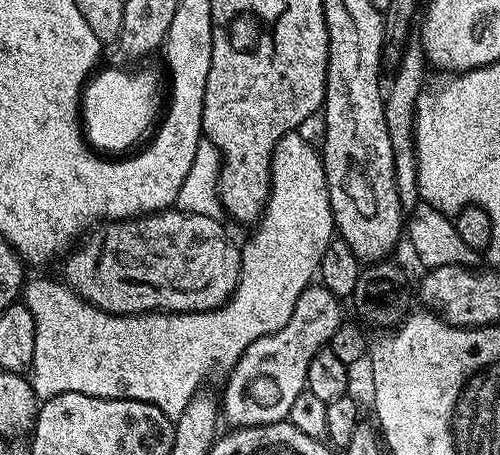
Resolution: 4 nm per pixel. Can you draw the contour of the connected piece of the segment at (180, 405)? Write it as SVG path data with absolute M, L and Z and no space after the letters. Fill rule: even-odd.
M299 131L287 133L275 144L267 207L257 222L255 234L248 239L247 246L242 246L243 262L235 294L219 309L204 313L106 313L88 303L62 280L35 277L31 281L30 278L21 290L21 301L29 307L37 331L29 370L36 398L84 393L109 399L148 401L174 419L183 414L196 393L204 388L203 380L211 372L230 371L254 340L281 331L293 315L294 304L303 289L316 280L321 255L325 255L325 247L336 232L323 158L320 150L316 146L314 149L301 134Z

